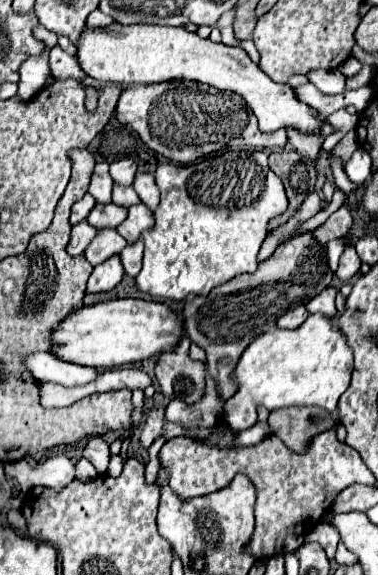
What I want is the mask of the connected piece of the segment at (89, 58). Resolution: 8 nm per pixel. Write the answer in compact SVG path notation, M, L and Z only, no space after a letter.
M109 25L81 33L75 43L75 59L85 75L103 83L163 83L169 79L193 79L209 83L221 91L233 91L241 95L255 117L259 119L261 131L275 131L279 127L295 127L305 133L323 131L331 133L329 123L321 123L311 115L311 107L301 103L289 85L275 83L269 79L241 47L227 47L201 39L197 33L189 33L183 27L161 27L161 25Z

